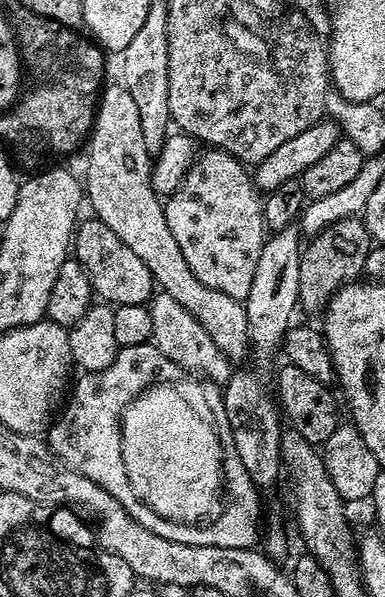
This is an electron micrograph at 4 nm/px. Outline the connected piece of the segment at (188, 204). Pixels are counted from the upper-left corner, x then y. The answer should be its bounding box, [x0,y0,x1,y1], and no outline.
[163,151,266,302]

